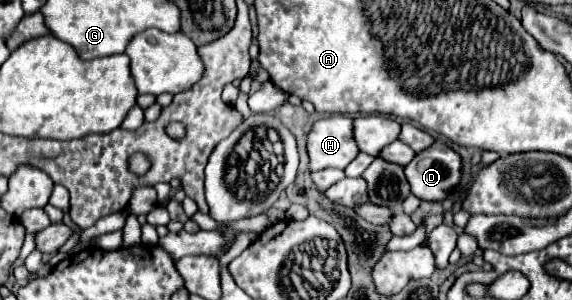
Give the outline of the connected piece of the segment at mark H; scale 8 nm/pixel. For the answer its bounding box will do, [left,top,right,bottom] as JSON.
[307,116,359,172]

